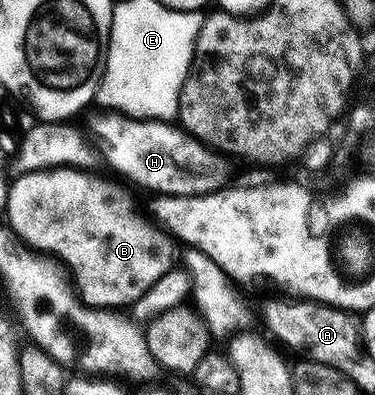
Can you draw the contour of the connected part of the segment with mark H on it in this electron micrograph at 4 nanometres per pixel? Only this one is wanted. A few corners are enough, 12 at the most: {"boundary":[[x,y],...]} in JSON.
{"boundary":[[91,111],[89,135],[131,185],[206,196],[229,159],[177,123]]}

